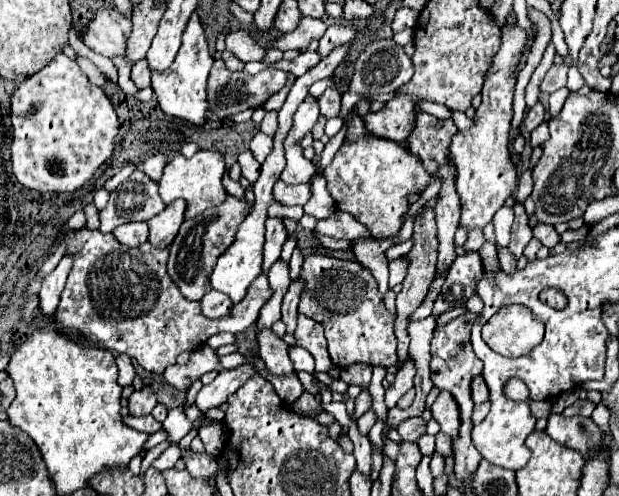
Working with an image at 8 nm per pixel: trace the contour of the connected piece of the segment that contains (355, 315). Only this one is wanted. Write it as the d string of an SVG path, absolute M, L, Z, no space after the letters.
M310 253L304 257L300 279L304 281L304 291L298 311L324 327L334 367L344 369L352 363L396 365L398 341L394 335L394 315L380 301L376 279L366 267L356 261Z

